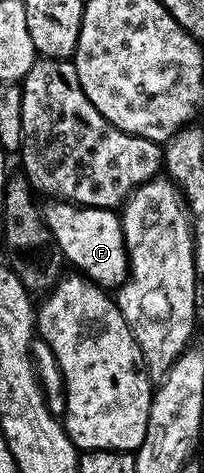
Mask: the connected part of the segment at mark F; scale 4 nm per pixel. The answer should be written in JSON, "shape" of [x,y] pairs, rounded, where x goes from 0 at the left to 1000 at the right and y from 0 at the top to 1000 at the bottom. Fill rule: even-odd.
{"shape":[[[255,423],[211,442],[240,488],[353,571],[529,615],[578,613],[632,584],[623,516],[588,452],[559,442],[461,442],[431,433],[353,433],[338,425]]]}

